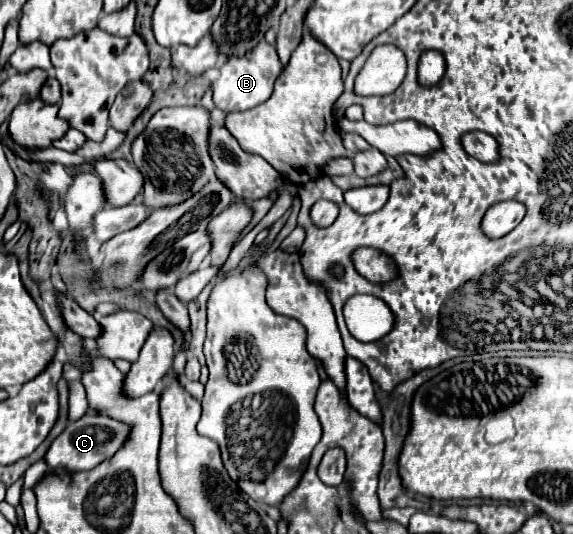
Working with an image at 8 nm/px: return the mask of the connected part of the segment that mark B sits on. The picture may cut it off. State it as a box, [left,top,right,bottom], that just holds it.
[212,42,282,112]

